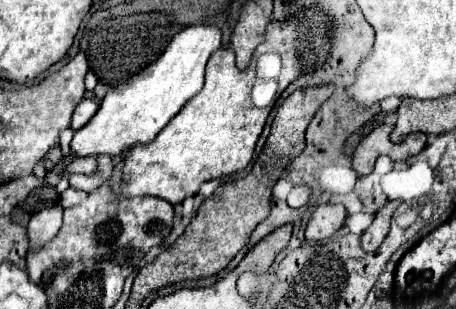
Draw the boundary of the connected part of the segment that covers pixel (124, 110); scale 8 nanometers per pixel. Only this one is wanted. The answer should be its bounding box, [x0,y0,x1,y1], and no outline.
[70,26,222,158]

